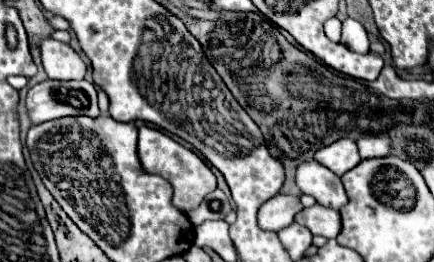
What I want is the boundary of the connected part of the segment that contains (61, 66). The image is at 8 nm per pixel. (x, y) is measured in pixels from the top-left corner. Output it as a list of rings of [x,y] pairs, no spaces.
[[[44,39],[40,43],[40,57],[48,79],[56,81],[70,81],[70,79],[84,79],[86,65],[80,55],[66,43]]]

